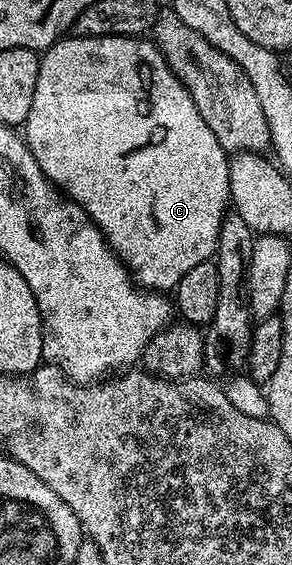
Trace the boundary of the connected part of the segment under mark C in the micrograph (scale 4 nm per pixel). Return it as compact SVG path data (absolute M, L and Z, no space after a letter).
M79 35L63 37L57 43L47 47L38 65L36 93L32 96L32 109L28 109L28 117L24 124L24 138L30 147L32 157L36 157L36 165L40 165L46 178L67 199L80 205L88 213L90 220L102 230L114 254L121 259L126 270L133 275L137 286L159 293L173 292L180 277L184 277L188 269L201 263L211 262L215 258L220 225L230 203L228 152L220 145L216 133L208 129L204 117L200 117L200 109L196 109L196 101L192 101L188 89L184 89L182 82L174 76L172 69L149 38L133 35L101 35L100 37Z

